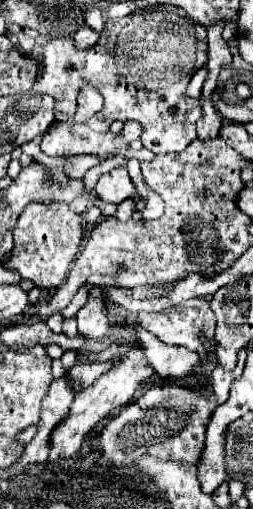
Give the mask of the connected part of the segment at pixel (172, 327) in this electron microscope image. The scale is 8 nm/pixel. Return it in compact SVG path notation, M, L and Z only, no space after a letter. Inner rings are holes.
M193 298L193 300L186 300L165 310L165 312L139 312L137 318L133 320L135 326L147 328L151 334L155 334L159 340L169 345L187 346L193 348L195 352L199 352L199 356L203 358L203 362L207 360L207 350L205 346L199 342L199 332L205 332L205 336L209 338L211 343L214 343L216 317L211 310L209 302L201 300L201 298ZM187 330L191 330L191 334L187 334Z

